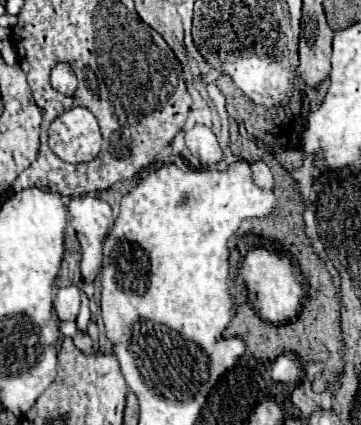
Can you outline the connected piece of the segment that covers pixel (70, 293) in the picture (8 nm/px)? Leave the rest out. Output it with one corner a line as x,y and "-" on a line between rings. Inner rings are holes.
75,285
59,289
53,305
61,321
75,321
79,315
79,307
81,307
81,289

